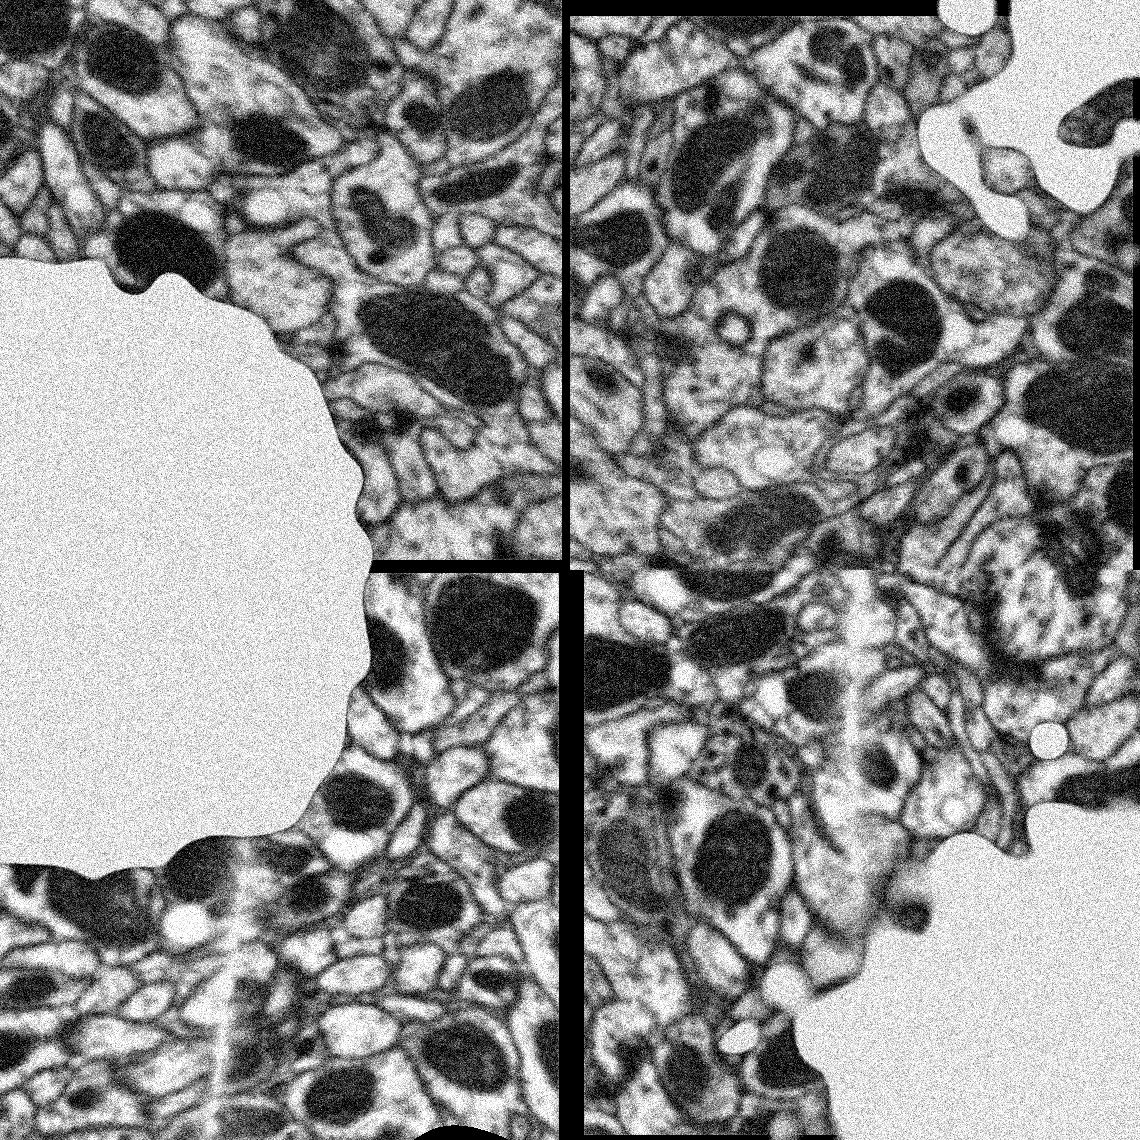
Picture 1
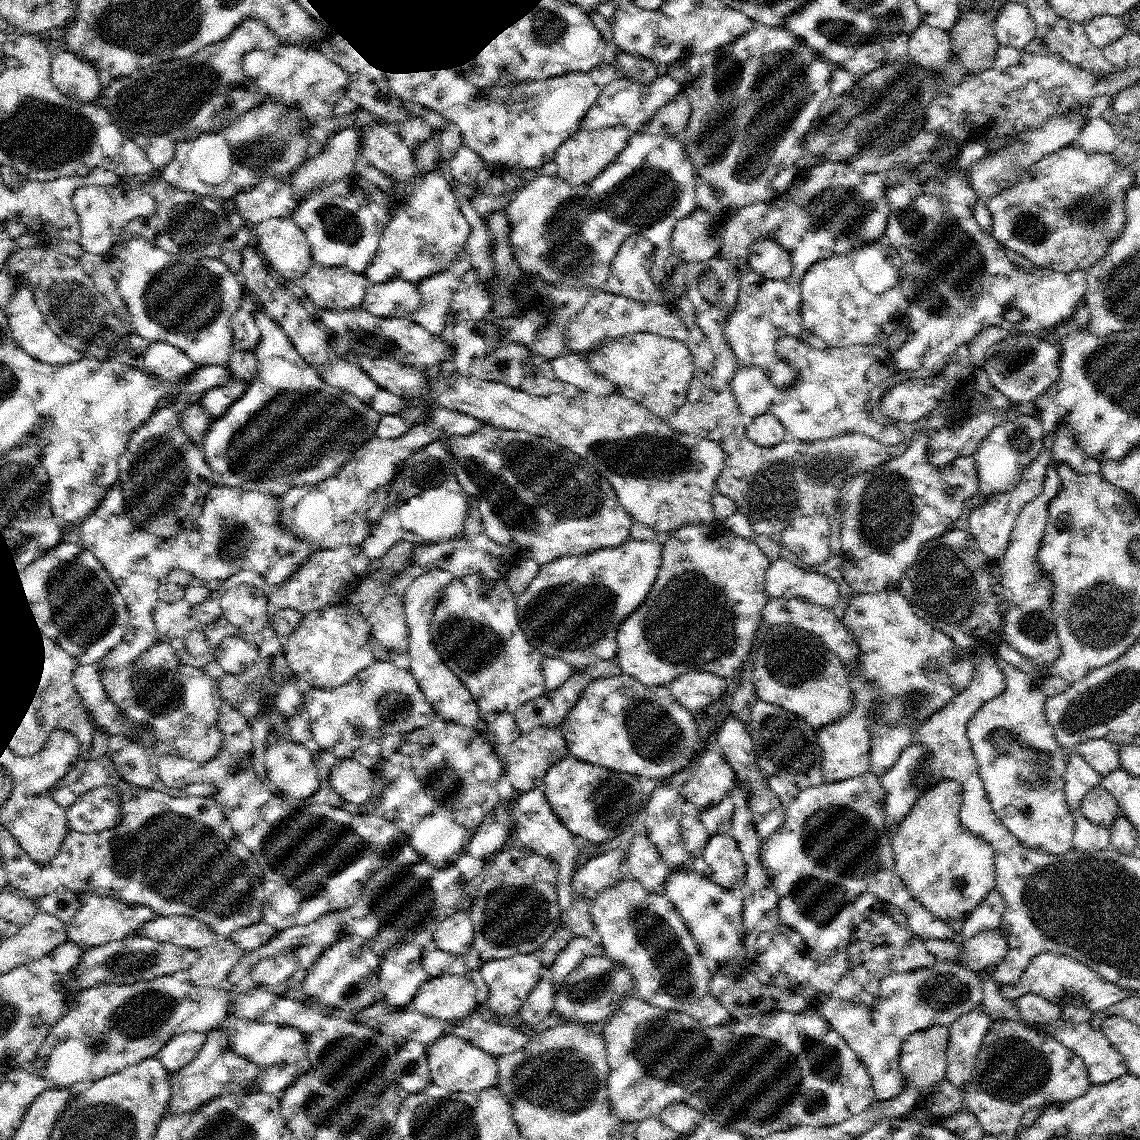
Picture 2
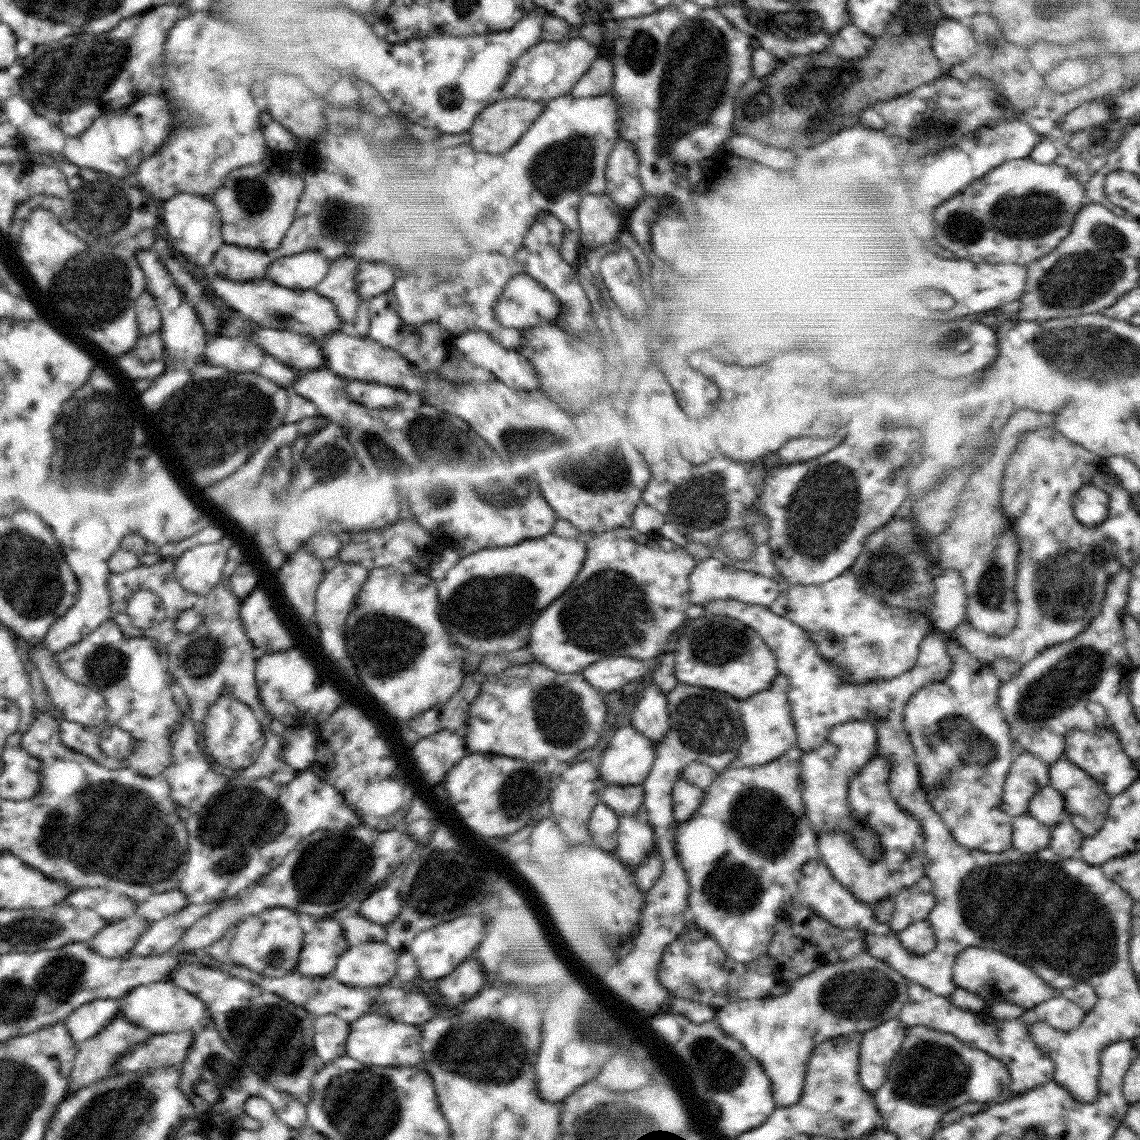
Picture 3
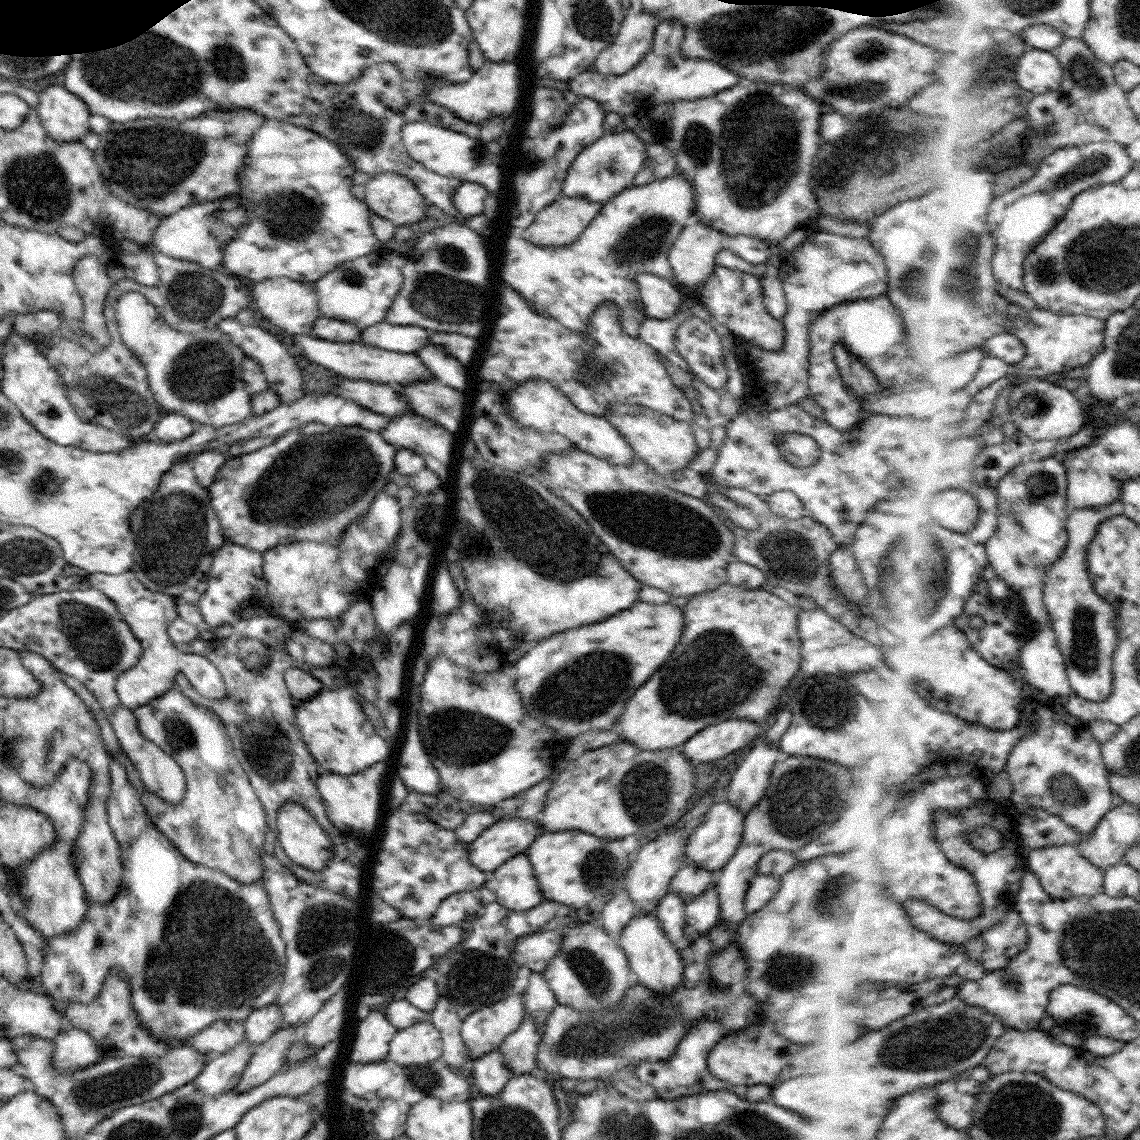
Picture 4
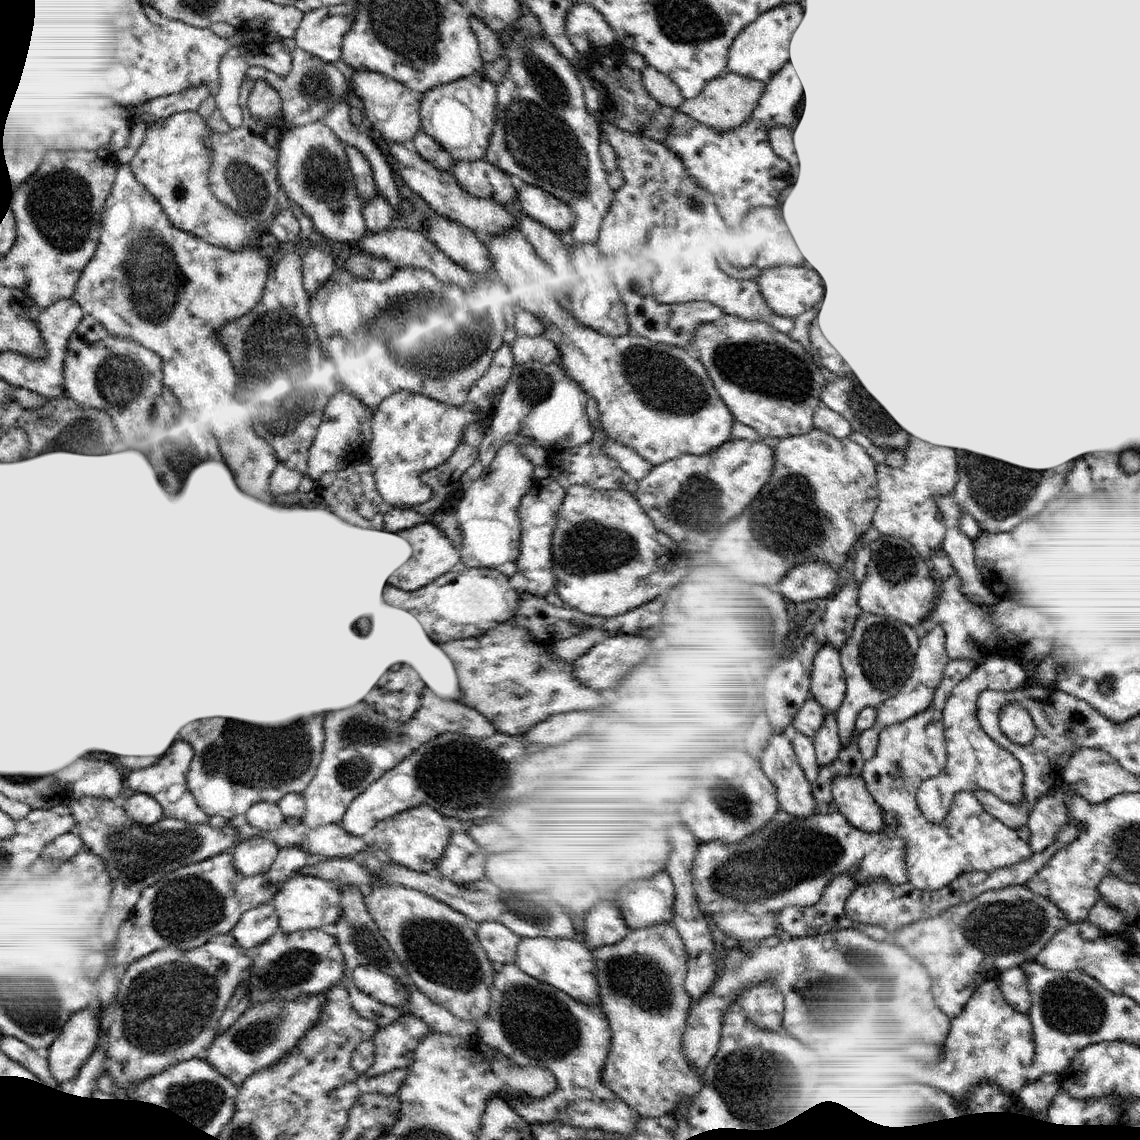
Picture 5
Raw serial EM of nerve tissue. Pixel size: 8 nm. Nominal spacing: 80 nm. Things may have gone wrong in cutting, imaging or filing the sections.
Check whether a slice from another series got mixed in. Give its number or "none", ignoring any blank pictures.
none

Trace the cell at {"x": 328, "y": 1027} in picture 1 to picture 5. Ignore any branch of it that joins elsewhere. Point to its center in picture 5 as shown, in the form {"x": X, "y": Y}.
{"x": 567, "y": 966}

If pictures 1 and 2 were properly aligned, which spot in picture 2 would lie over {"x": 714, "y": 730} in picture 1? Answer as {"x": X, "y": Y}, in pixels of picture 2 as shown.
{"x": 150, "y": 199}

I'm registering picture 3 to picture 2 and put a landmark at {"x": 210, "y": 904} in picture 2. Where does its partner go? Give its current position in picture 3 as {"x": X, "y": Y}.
{"x": 135, "y": 873}

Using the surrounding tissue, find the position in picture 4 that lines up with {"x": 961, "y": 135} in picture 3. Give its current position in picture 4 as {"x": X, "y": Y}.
{"x": 1048, "y": 169}

